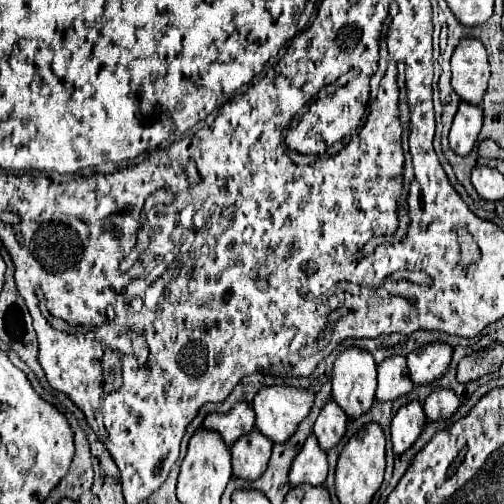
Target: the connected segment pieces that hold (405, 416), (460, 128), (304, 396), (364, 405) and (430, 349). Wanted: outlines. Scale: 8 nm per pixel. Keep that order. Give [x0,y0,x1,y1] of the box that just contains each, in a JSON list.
[[391,400,425,454],[449,102,483,156],[253,386,313,442],[333,348,377,418],[407,342,453,384]]

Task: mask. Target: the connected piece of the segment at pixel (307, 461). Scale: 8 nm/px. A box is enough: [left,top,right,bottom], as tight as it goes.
[289,434,329,486]

